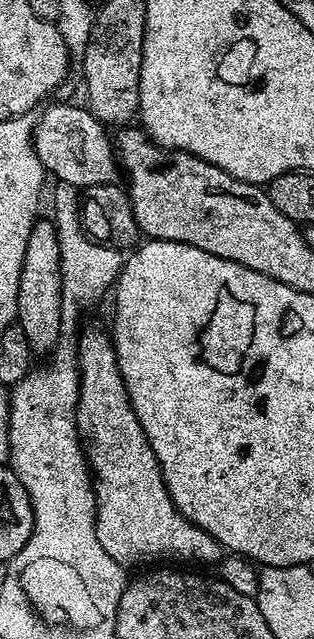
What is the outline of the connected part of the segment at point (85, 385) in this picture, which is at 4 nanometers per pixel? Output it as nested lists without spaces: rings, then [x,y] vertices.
[[[90,328],[86,337],[77,341],[78,349],[78,408],[74,421],[78,423],[80,443],[86,453],[88,471],[94,486],[94,525],[100,546],[117,564],[146,564],[142,566],[198,566],[217,565],[223,559],[224,549],[207,532],[200,530],[172,502],[158,465],[156,454],[130,405],[124,378],[118,369],[114,346],[109,335],[98,328]]]

